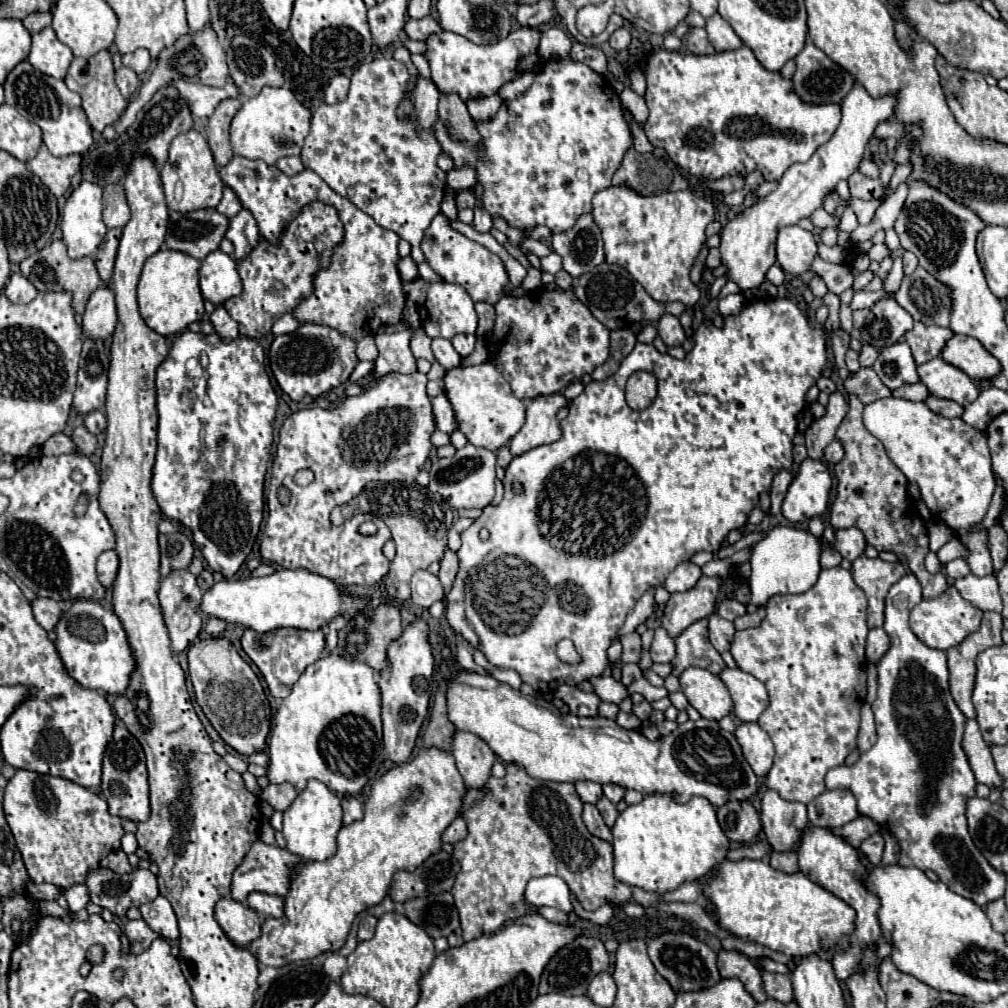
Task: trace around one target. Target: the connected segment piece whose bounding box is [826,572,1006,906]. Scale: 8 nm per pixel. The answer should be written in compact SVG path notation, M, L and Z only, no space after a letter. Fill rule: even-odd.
M908 572L906 576L902 576L902 578L890 588L890 592L888 592L888 596L886 596L886 610L884 610L884 612L886 612L886 618L884 618L884 624L886 624L886 626L882 626L882 628L886 628L886 634L890 636L890 648L888 648L888 652L886 652L886 654L880 658L880 662L878 662L878 698L876 698L874 704L872 704L872 712L874 712L874 720L876 720L876 730L878 730L878 740L876 740L876 744L874 744L868 752L860 754L860 760L858 760L856 764L832 768L832 770L826 774L826 788L828 788L828 790L838 790L838 788L850 790L850 792L854 794L856 802L858 802L858 812L864 814L864 816L868 816L868 818L872 818L876 824L880 824L882 828L886 828L888 832L894 834L894 838L896 838L898 844L900 844L900 858L898 858L898 864L900 864L900 866L916 866L916 868L920 868L920 870L934 870L934 872L940 876L940 880L942 880L952 892L956 892L956 894L960 894L960 896L966 896L966 898L974 900L978 906L986 906L988 902L1002 898L1002 892L1004 892L1004 886L1006 886L1006 876L1004 876L1002 872L996 872L996 870L986 862L986 858L978 852L978 848L974 846L974 842L972 842L972 838L970 838L970 834L968 834L966 814L964 814L964 812L966 812L966 800L968 800L970 796L976 794L974 788L976 788L978 782L976 782L974 772L972 772L972 768L970 768L970 764L968 764L966 752L962 750L962 736L964 736L966 716L964 716L964 714L960 712L960 708L954 704L954 700L952 700L952 696L950 696L950 690L948 690L946 654L944 654L942 650L928 648L924 642L920 642L920 640L916 638L916 634L914 634L914 632L910 630L910 626L908 626L910 606L916 606L920 600L922 600L922 588L920 588L918 578L916 578L912 572Z

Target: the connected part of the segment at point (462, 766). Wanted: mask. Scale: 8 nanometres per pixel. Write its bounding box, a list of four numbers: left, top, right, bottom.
[452,732,496,788]

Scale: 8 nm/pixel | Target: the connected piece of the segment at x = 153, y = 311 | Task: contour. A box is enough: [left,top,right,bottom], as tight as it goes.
[138,248,204,336]

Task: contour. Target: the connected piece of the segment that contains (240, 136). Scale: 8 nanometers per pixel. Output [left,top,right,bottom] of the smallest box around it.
[230,88,310,164]

